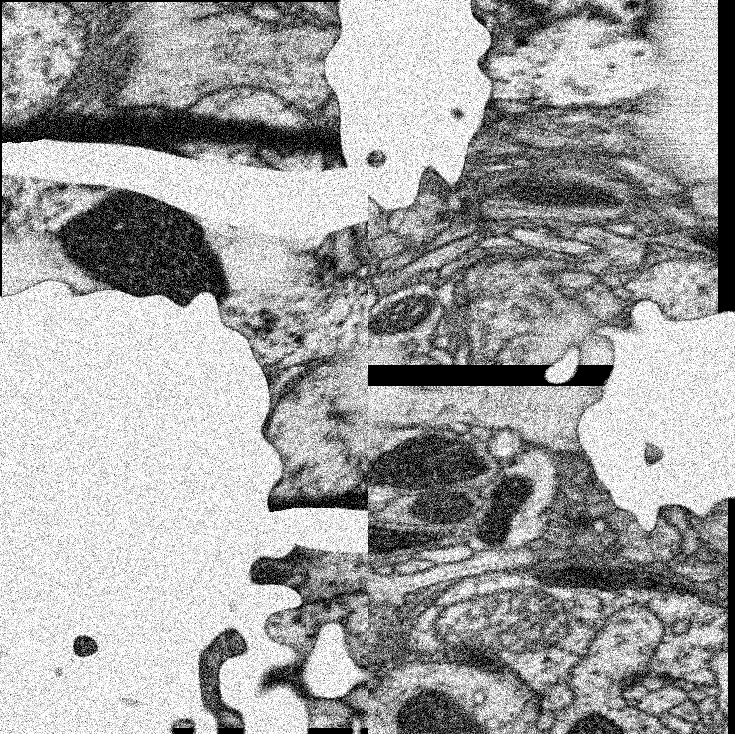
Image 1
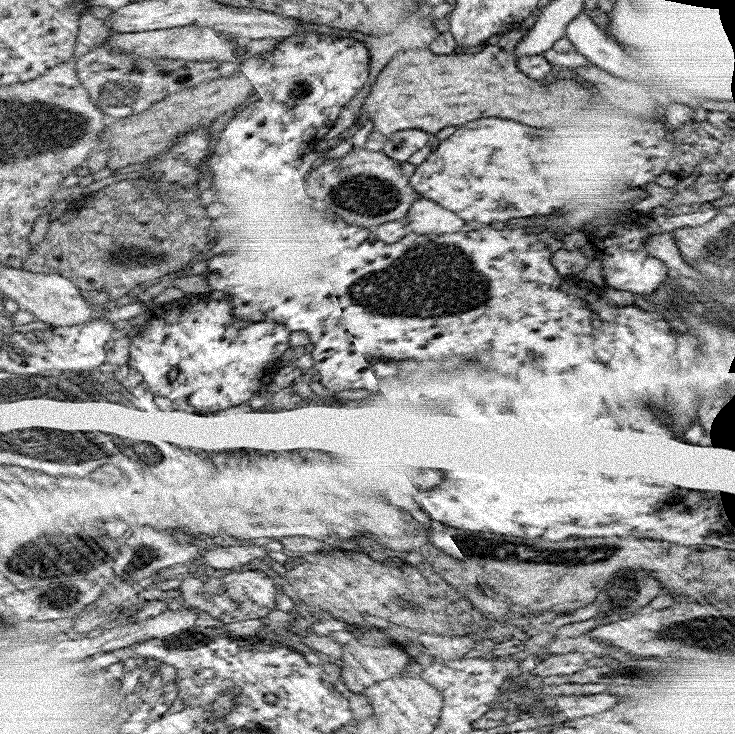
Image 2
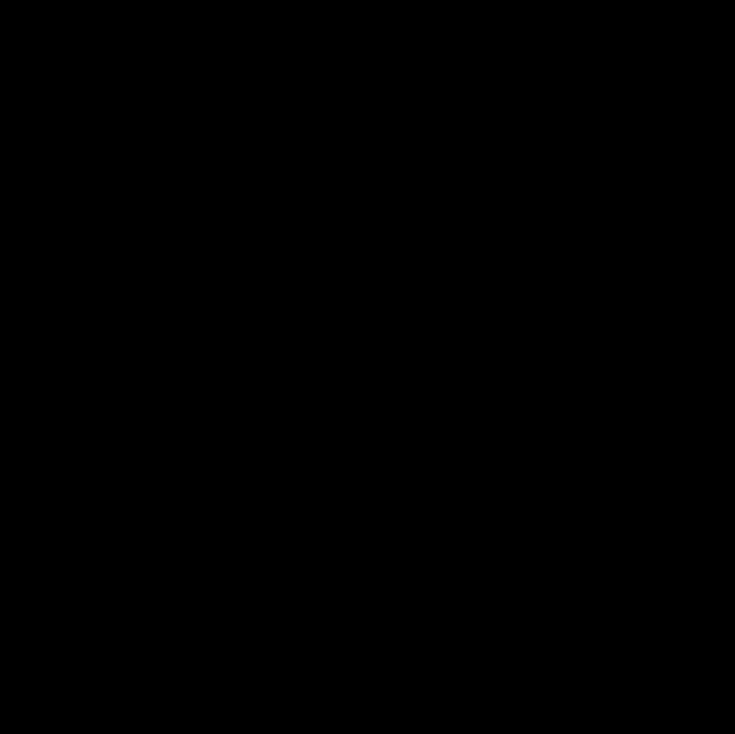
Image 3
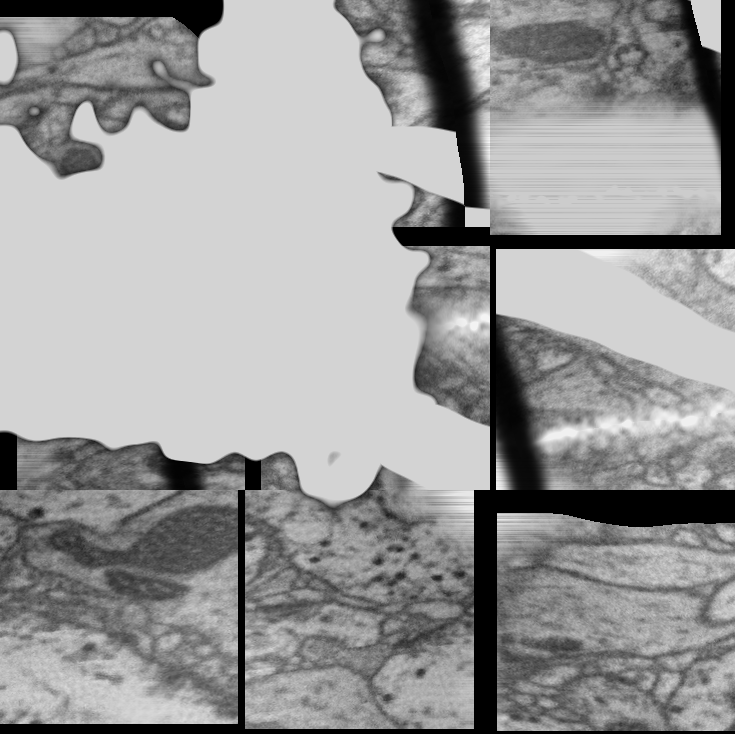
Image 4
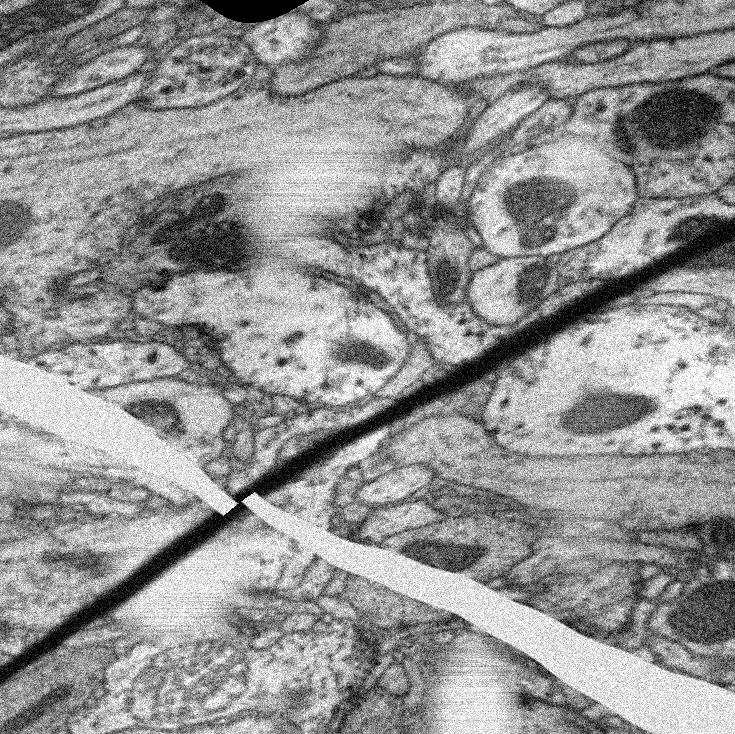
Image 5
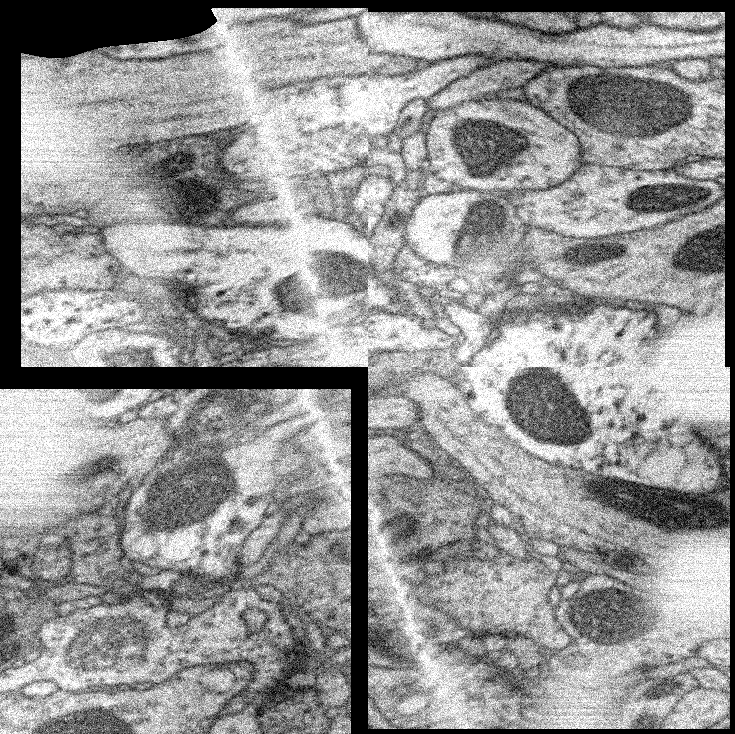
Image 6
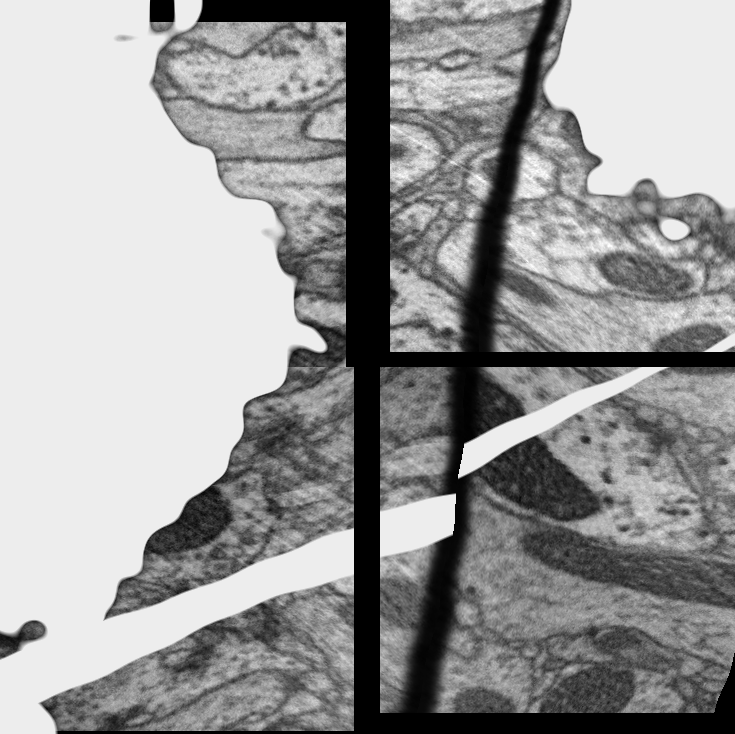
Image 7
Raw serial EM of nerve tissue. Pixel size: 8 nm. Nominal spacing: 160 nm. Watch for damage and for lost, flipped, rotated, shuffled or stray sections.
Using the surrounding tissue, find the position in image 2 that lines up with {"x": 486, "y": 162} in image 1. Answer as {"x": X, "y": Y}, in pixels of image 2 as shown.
{"x": 488, "y": 642}

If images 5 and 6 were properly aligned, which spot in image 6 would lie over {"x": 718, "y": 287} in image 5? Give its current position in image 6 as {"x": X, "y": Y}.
{"x": 691, "y": 297}

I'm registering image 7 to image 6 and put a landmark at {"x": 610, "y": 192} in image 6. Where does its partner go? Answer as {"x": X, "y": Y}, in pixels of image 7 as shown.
{"x": 577, "y": 240}

